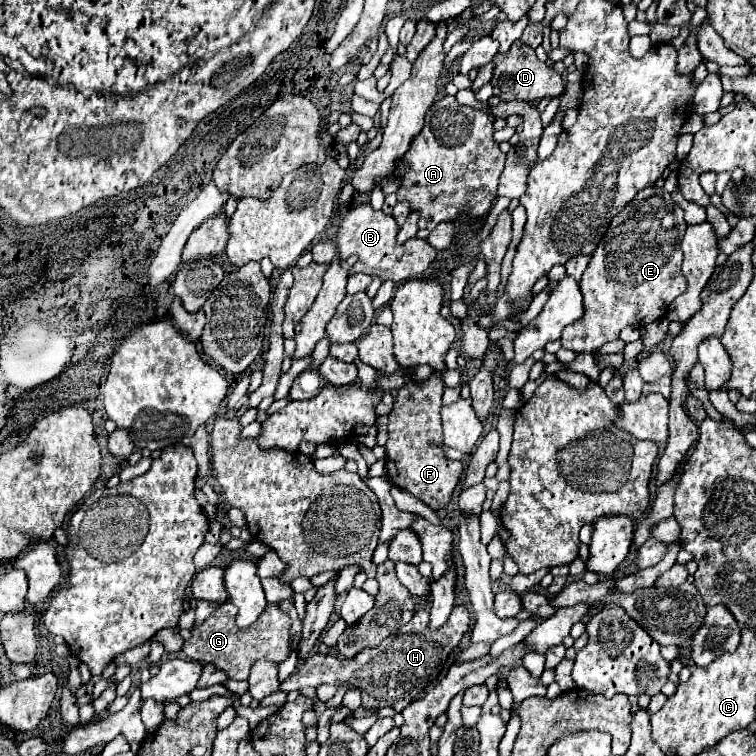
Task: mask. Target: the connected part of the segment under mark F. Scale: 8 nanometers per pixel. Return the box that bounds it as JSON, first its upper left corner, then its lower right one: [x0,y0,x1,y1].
[387,375,463,509]

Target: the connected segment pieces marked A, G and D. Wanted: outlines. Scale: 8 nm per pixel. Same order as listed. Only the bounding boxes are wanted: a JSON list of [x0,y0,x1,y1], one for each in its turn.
[[395,95,505,231],[183,601,291,681],[491,41,565,101]]

